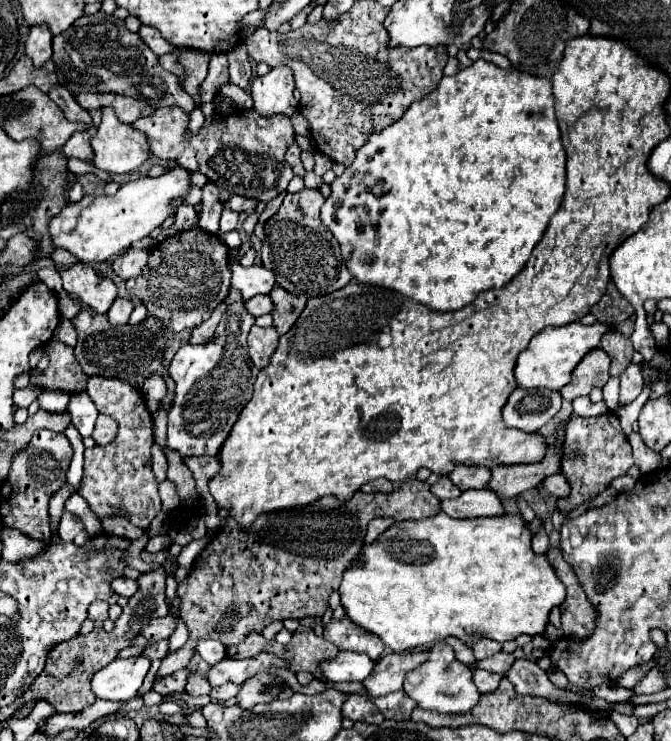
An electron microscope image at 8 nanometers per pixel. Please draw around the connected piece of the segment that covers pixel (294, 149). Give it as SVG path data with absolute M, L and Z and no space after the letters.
M291 145L291 149L287 149L287 163L291 165L293 173L299 175L299 177L305 177L305 169L303 169L303 163L301 163L301 149L299 145Z

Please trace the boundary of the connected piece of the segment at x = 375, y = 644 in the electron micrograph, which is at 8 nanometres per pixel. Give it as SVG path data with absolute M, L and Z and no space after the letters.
M349 617L343 619L331 619L325 625L323 637L331 643L335 643L341 651L357 651L357 653L365 653L371 659L379 659L385 645L383 641L369 633L367 629L355 625Z

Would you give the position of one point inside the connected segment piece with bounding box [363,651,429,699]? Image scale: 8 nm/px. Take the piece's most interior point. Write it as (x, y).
(388, 676)

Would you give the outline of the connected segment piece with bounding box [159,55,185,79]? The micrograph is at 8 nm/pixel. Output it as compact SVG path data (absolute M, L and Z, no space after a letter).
M163 55L159 61L161 61L161 65L163 65L167 71L175 73L179 79L183 79L183 77L185 77L185 71L183 71L183 67L181 67L181 63L177 61L177 57L175 57L175 55Z

